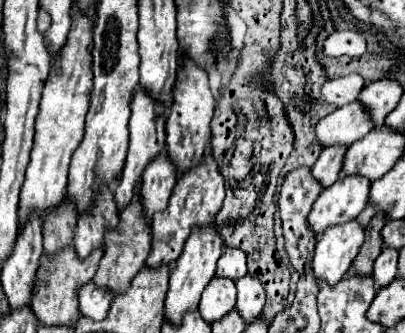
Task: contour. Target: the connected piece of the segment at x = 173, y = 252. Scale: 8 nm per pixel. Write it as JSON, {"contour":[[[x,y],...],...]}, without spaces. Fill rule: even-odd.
{"contour":[[[206,153],[204,161],[198,167],[184,173],[176,181],[168,209],[154,215],[154,219],[152,219],[152,249],[150,249],[150,257],[146,261],[148,267],[156,269],[162,265],[172,265],[180,257],[180,251],[184,249],[184,243],[186,243],[188,235],[192,233],[192,229],[194,227],[204,229],[210,223],[214,223],[216,213],[222,207],[222,201],[224,201],[224,179],[218,171],[214,157],[210,153]]]}

